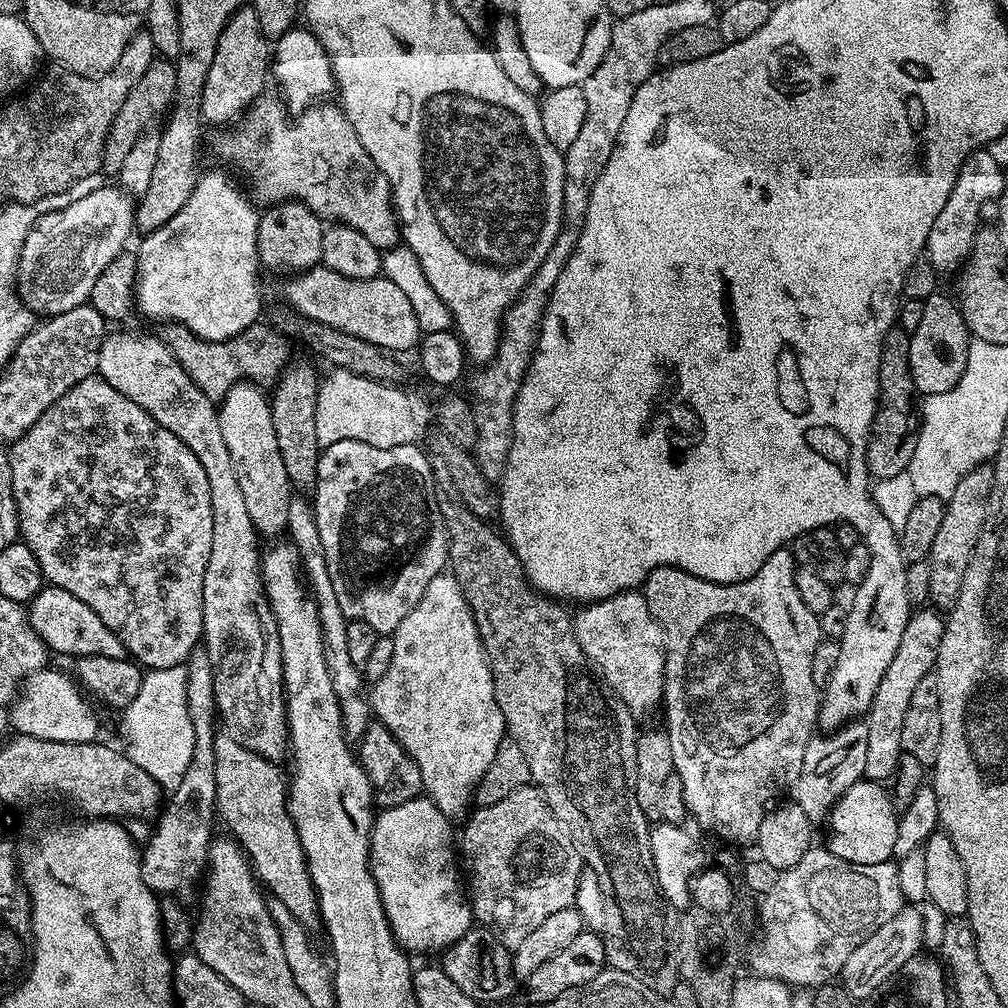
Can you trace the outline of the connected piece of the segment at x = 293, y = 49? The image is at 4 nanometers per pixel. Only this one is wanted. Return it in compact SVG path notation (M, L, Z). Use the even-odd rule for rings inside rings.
M294 26L282 34L274 44L270 56L270 76L276 79L279 95L291 113L299 114L313 104L333 95L336 79L332 77L330 58L318 42L318 38L307 27Z

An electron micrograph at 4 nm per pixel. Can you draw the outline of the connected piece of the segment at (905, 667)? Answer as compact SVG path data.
M924 606L919 610L921 612L913 611L909 615L906 630L902 630L902 642L898 642L898 650L894 650L894 658L890 666L886 666L886 674L882 674L882 682L878 682L878 690L874 690L874 702L870 702L866 713L868 733L864 774L867 779L877 782L891 781L898 766L898 758L904 750L902 725L906 719L906 710L910 710L910 698L918 682L922 682L922 678L926 678L936 667L938 646L942 642L946 620L931 607Z

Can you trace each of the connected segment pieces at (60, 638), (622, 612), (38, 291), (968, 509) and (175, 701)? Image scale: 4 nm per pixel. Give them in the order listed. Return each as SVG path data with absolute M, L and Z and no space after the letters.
M45 586L27 605L26 611L32 629L53 653L61 652L71 658L106 655L107 658L122 659L126 656L122 642L118 642L118 634L114 634L114 630L110 630L106 622L86 606L86 602L78 602L70 590Z
M643 591L619 592L577 608L580 609L575 609L572 625L585 661L631 710L633 717L641 718L655 708L657 711L664 698L664 631L654 618Z
M105 186L88 192L78 202L70 202L62 210L47 212L40 216L38 222L26 234L26 242L20 251L20 261L16 267L16 290L21 300L32 309L33 313L47 318L57 316L66 310L74 310L78 306L89 303L92 299L94 282L98 282L98 274L114 262L120 253L125 251L128 235L134 232L133 225L134 200L119 187Z
M988 462L979 464L962 478L962 482L958 482L958 486L954 486L954 494L950 494L947 498L942 514L942 526L938 526L938 534L934 534L934 546L930 546L927 559L930 566L928 600L937 609L951 609L962 590L962 578L966 578L966 566L970 566L970 558L974 558L974 546L978 546L978 538L986 522L993 486L993 465Z
M184 664L166 666L166 670L147 669L138 686L138 694L122 710L126 755L164 790L176 788L178 782L182 782L182 774L186 774L194 754L194 722L190 722L186 702L187 681L188 670Z

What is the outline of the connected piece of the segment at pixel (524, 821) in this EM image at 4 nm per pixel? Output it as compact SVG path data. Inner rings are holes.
M539 788L514 790L494 806L476 808L464 822L464 837L459 837L458 848L466 865L475 919L488 919L491 931L509 950L534 934L550 914L575 905L582 857Z

